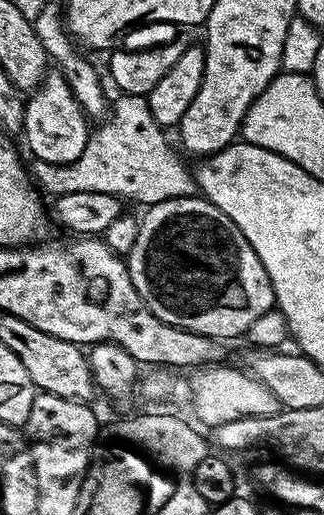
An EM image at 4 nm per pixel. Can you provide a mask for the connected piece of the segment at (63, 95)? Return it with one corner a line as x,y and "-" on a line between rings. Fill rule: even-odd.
52,69
45,74
44,79
35,91
27,96
24,105
24,129
22,139
28,142
28,147
35,158
42,161
71,164
78,161
90,134
89,116
80,107
70,85
63,79
59,70

